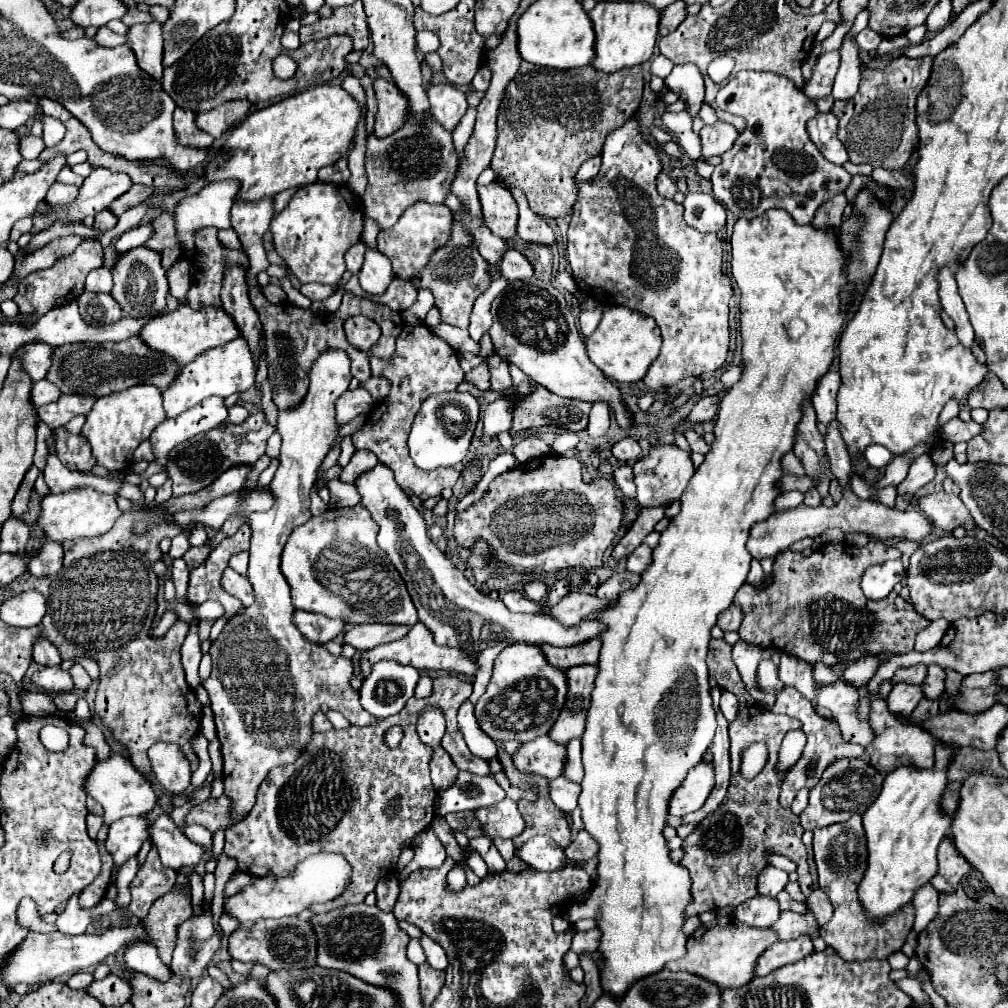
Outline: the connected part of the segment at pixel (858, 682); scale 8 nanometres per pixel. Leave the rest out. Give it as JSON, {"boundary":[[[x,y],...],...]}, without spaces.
{"boundary":[[[864,654],[862,658],[850,662],[850,664],[844,668],[844,680],[846,680],[852,688],[860,690],[860,688],[862,688],[864,684],[868,684],[868,680],[876,674],[878,666],[880,666],[880,658],[878,658],[878,656],[874,656],[874,654]]]}

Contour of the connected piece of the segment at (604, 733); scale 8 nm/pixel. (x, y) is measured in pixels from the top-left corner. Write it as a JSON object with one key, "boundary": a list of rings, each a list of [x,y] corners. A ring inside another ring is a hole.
{"boundary":[[[768,210],[764,216],[756,216],[752,220],[746,218],[738,218],[734,224],[734,234],[732,234],[732,274],[736,278],[736,284],[740,288],[740,334],[742,334],[742,376],[740,380],[726,392],[726,396],[720,402],[718,414],[716,414],[716,422],[714,422],[714,442],[710,444],[710,452],[706,454],[704,462],[698,466],[696,474],[692,476],[692,480],[688,482],[680,504],[682,510],[678,512],[678,516],[674,516],[668,524],[668,528],[662,532],[660,544],[654,548],[652,552],[652,562],[648,564],[648,568],[642,572],[642,580],[636,588],[622,592],[616,598],[616,604],[602,610],[598,616],[590,616],[596,618],[600,624],[604,624],[606,628],[600,632],[600,640],[602,640],[602,648],[600,648],[600,662],[598,662],[598,676],[596,676],[596,686],[592,692],[592,704],[588,710],[588,720],[586,720],[586,730],[582,734],[582,762],[584,762],[584,780],[582,780],[582,794],[580,794],[580,808],[582,808],[582,820],[584,820],[584,830],[590,832],[598,844],[600,844],[600,852],[598,852],[598,880],[594,884],[594,890],[590,894],[588,900],[584,902],[576,902],[570,904],[566,910],[566,918],[570,924],[574,924],[580,918],[594,918],[598,922],[598,928],[602,930],[602,938],[600,938],[600,952],[602,952],[602,964],[600,964],[600,976],[602,976],[602,988],[614,996],[624,994],[624,990],[628,986],[632,986],[632,982],[636,982],[636,978],[644,978],[652,972],[658,972],[664,968],[666,962],[676,960],[680,956],[684,956],[684,944],[686,944],[686,936],[682,932],[682,924],[684,924],[684,906],[688,906],[690,902],[690,878],[688,872],[680,866],[674,864],[668,858],[668,848],[666,848],[666,838],[662,836],[662,828],[666,826],[666,816],[668,816],[668,798],[672,796],[672,790],[676,790],[676,786],[684,780],[684,774],[696,766],[704,752],[708,750],[708,746],[712,744],[714,738],[714,730],[716,730],[716,718],[714,718],[714,708],[712,708],[712,698],[710,698],[710,684],[708,684],[708,670],[706,670],[706,652],[708,652],[708,642],[710,642],[710,630],[716,624],[716,616],[726,610],[732,600],[734,594],[738,592],[740,584],[746,580],[748,570],[750,570],[750,552],[746,550],[746,540],[750,534],[750,528],[754,522],[768,518],[774,512],[774,500],[782,494],[778,482],[782,478],[782,456],[788,454],[794,448],[796,442],[796,428],[798,422],[802,420],[802,408],[804,408],[804,400],[812,398],[818,380],[830,370],[832,360],[834,360],[834,350],[836,350],[836,340],[846,324],[846,314],[848,310],[842,308],[842,300],[840,294],[846,292],[848,296],[854,294],[856,286],[848,280],[848,276],[844,274],[844,268],[850,260],[850,254],[840,246],[840,228],[814,228],[812,224],[804,224],[798,226],[792,216],[786,210]],[[788,406],[798,408],[792,410],[792,422],[788,426]],[[666,730],[672,730],[670,738],[666,738]]]}

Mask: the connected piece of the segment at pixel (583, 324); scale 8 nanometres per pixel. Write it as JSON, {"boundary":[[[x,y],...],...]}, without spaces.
{"boundary":[[[598,308],[598,310],[586,310],[586,312],[582,312],[582,314],[578,316],[580,332],[582,332],[584,338],[588,338],[588,336],[596,330],[600,318],[602,318],[602,310],[600,310],[600,308]]]}

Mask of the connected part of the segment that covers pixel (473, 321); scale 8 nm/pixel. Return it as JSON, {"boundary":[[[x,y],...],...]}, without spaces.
{"boundary":[[[502,276],[502,278],[496,278],[496,280],[490,284],[490,288],[476,298],[474,310],[472,310],[472,314],[470,314],[470,328],[468,328],[472,340],[478,342],[478,340],[482,338],[482,334],[490,330],[490,326],[492,326],[490,304],[492,304],[492,300],[504,290],[506,284],[508,284],[508,280],[506,280],[504,276]]]}

